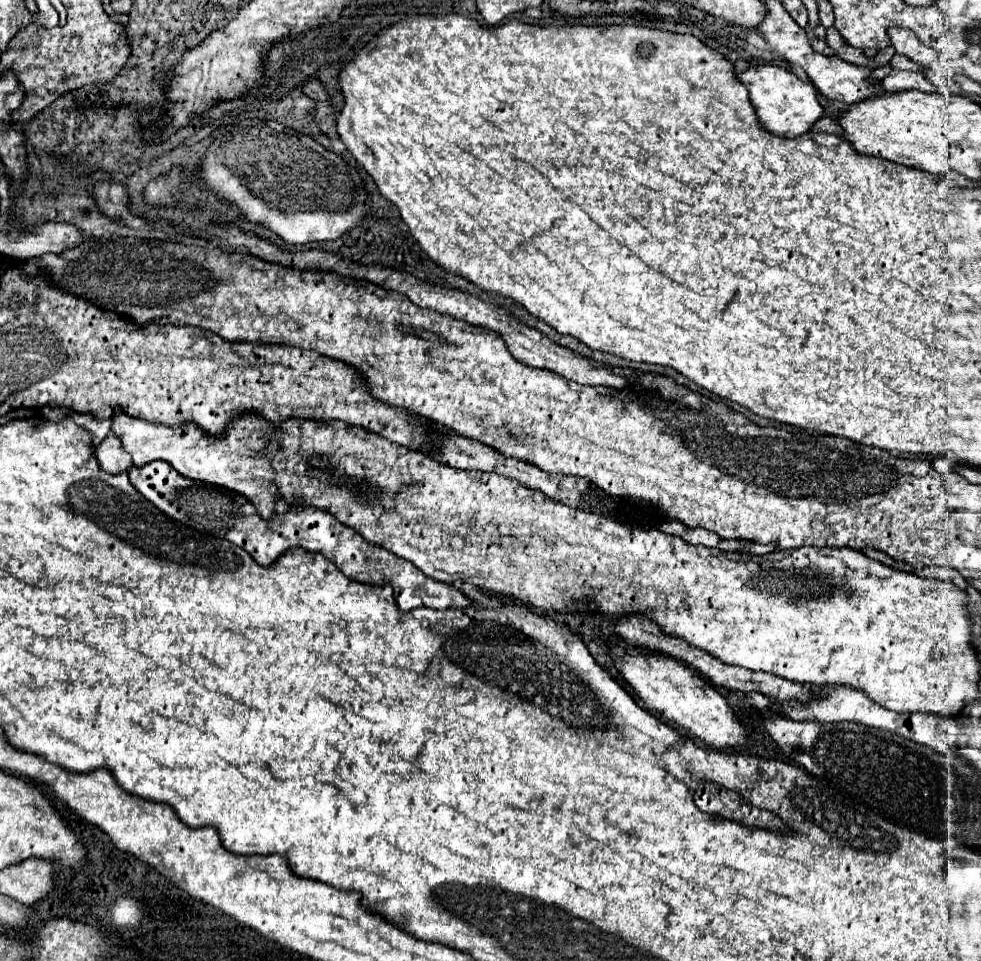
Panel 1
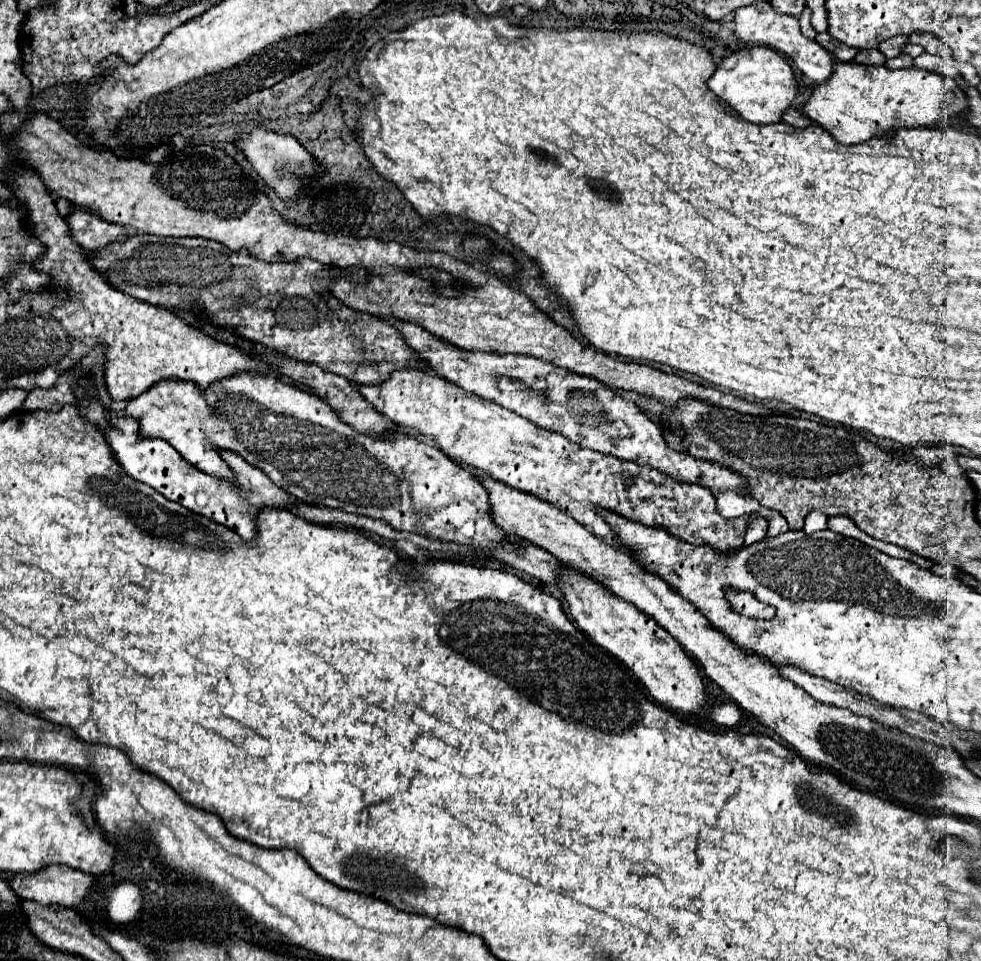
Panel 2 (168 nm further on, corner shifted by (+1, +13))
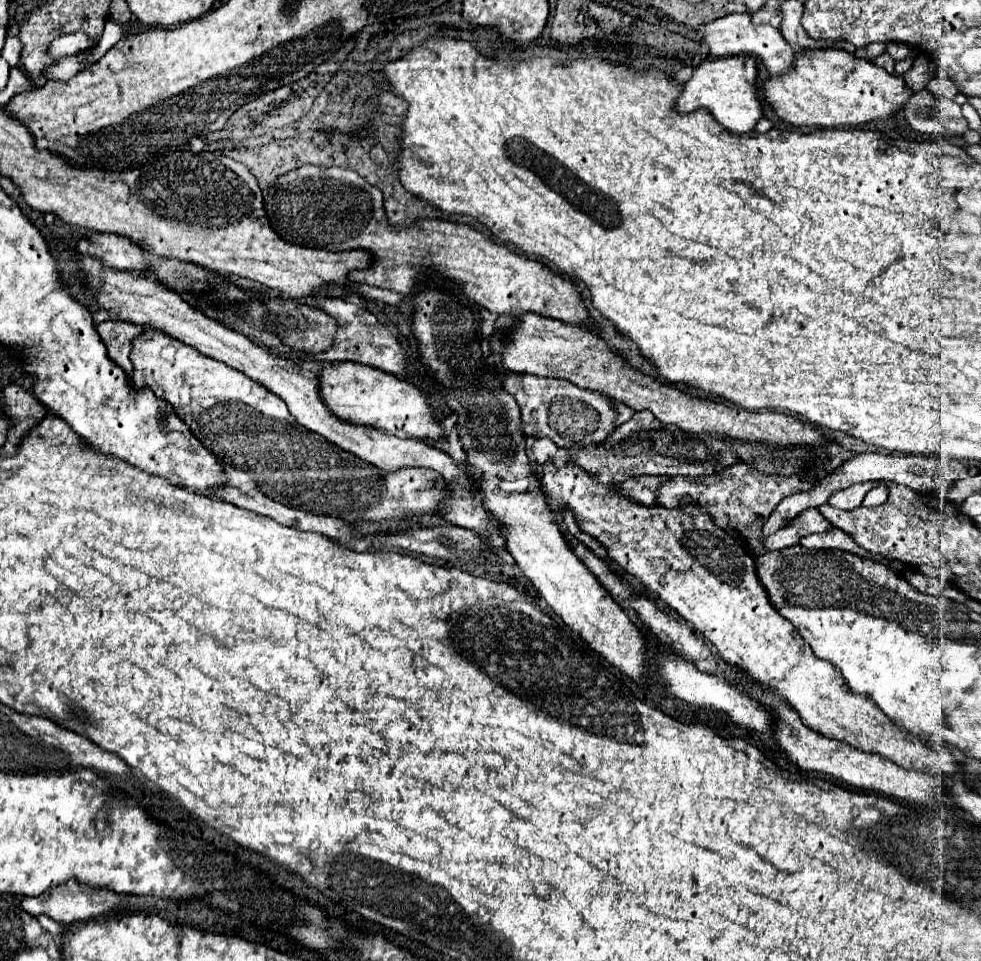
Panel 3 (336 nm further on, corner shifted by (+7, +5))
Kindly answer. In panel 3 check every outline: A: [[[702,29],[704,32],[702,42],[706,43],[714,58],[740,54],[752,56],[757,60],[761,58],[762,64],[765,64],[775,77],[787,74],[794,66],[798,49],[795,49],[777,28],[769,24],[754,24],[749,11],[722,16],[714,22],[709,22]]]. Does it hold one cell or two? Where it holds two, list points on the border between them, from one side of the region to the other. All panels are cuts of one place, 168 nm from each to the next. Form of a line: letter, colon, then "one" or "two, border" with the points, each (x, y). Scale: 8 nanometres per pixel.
A: one

